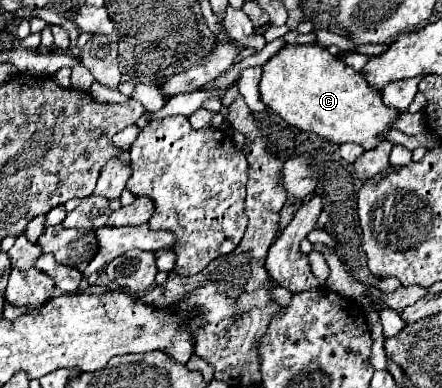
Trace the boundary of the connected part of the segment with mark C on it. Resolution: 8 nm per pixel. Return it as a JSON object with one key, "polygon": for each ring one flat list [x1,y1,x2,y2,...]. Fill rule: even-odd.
{"polygon":[[285,44,261,70,261,102,277,112,289,126,315,132,335,144,355,142,363,146,363,150,373,150,381,142,377,134,389,130,399,114,383,104,381,94,365,82,361,72,351,70,351,66,317,44]]}

